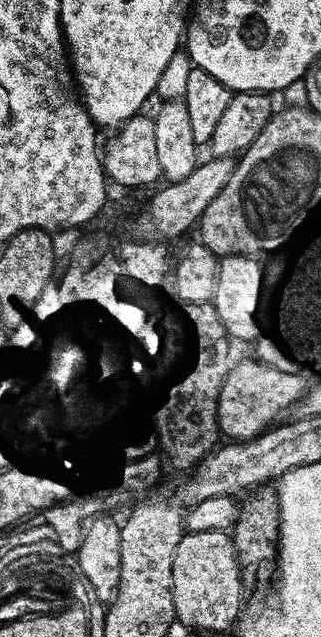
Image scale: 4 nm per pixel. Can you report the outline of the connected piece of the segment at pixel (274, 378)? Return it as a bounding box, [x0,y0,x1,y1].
[217,360,305,442]

